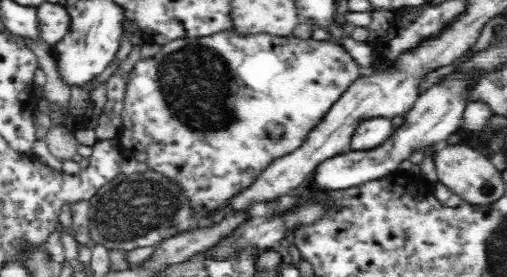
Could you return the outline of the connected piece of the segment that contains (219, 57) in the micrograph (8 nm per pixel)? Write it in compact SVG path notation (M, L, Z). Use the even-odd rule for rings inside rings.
M235 26L229 29L210 33L201 37L177 38L164 44L159 44L159 49L151 57L139 58L135 65L129 70L127 85L122 95L122 106L119 112L120 126L118 127L115 140L118 142L125 159L134 159L137 162L145 162L147 166L156 171L161 171L166 177L179 180L188 195L192 197L192 204L195 209L201 206L215 206L224 204L228 198L239 193L251 185L252 181L259 176L259 173L266 169L270 163L279 157L293 153L311 129L321 121L323 114L330 108L330 105L345 91L345 88L357 77L362 70L355 63L355 60L346 52L345 48L337 47L327 40L315 40L313 38L301 39L293 34L281 36L271 32L243 32ZM270 121L279 121L285 125L285 137L281 141L271 141L264 134L265 126Z

